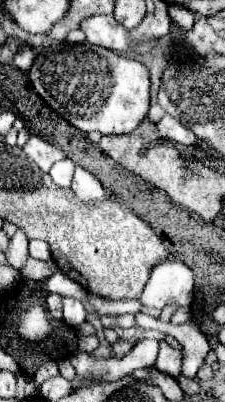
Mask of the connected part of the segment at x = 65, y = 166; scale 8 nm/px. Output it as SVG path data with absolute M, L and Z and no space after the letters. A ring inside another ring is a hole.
M61 160L57 162L53 168L51 168L51 178L55 180L55 184L59 186L69 186L71 184L71 178L73 178L73 162L71 160Z

